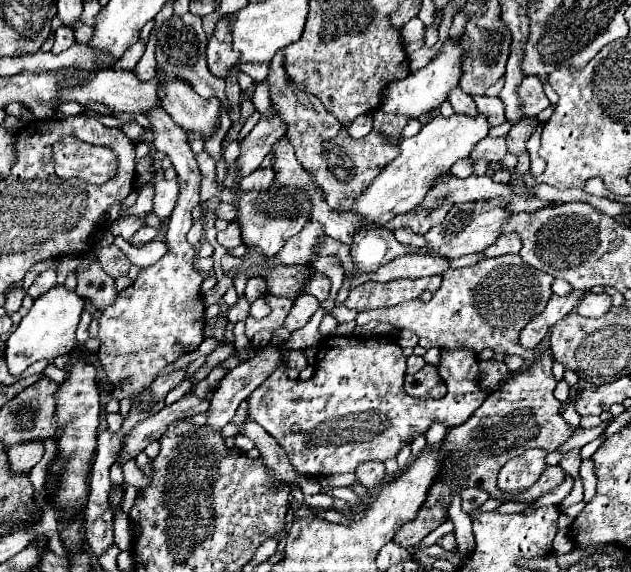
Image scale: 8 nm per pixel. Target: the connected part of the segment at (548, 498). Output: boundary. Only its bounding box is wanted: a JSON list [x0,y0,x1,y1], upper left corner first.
[523,476,573,513]

